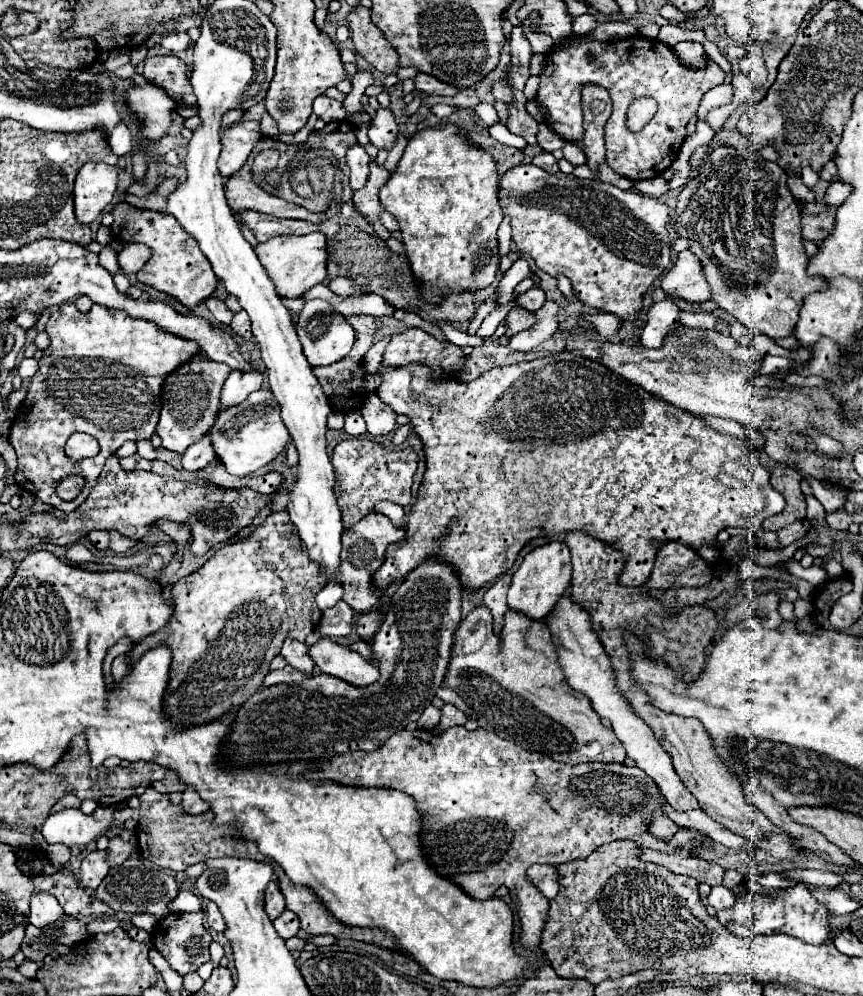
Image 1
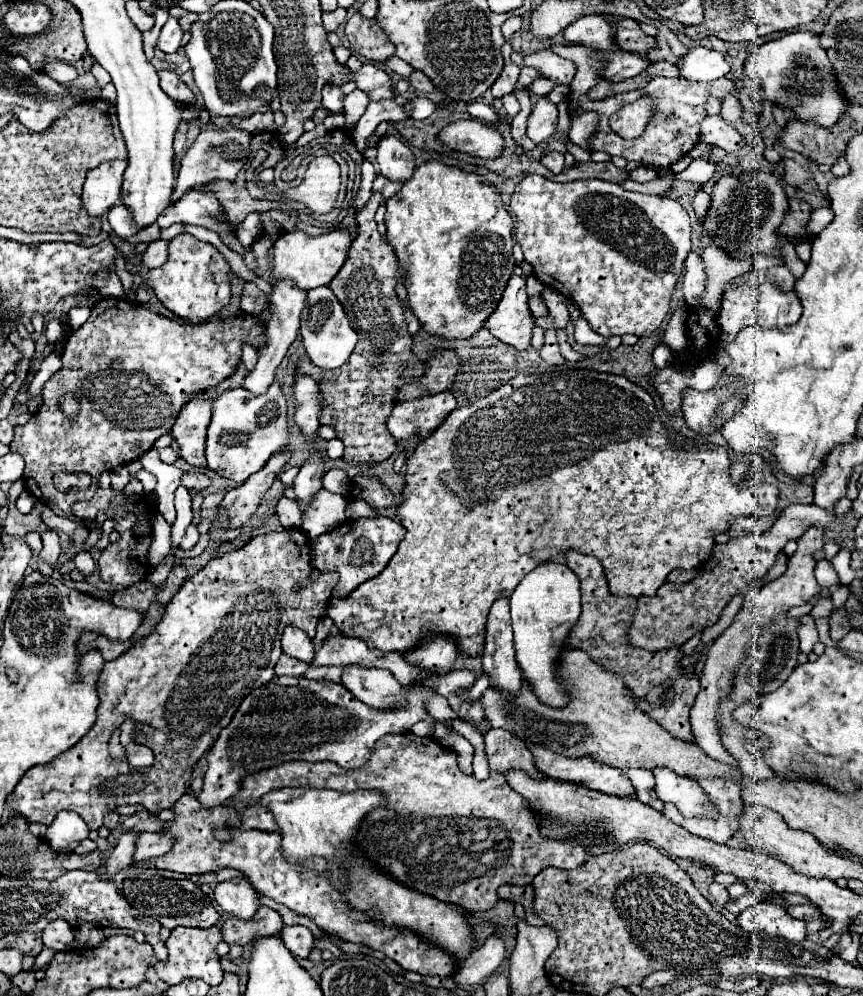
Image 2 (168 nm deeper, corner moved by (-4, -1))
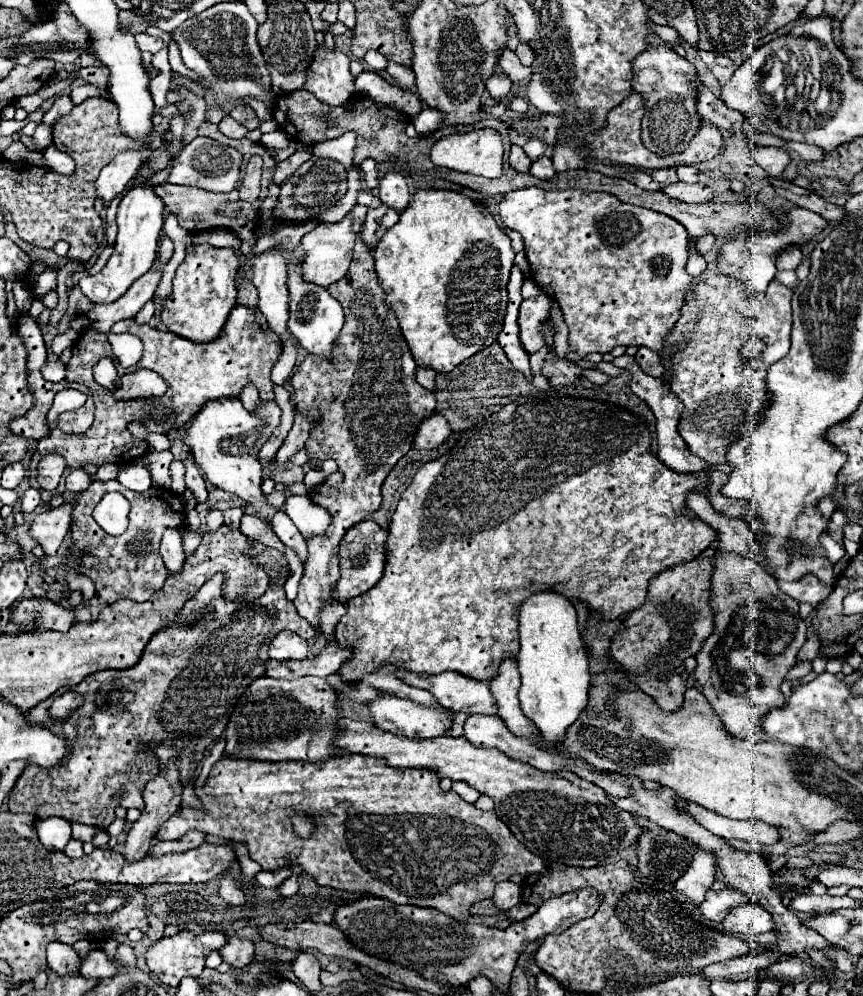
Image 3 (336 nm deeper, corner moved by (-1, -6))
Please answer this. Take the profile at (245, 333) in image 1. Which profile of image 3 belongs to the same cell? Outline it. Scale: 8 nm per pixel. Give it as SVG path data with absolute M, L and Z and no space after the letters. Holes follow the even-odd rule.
M251 384L245 386L245 392L241 392L239 400L241 400L241 404L243 404L249 412L257 412L257 408L259 408L259 396L257 396L257 390L253 390Z

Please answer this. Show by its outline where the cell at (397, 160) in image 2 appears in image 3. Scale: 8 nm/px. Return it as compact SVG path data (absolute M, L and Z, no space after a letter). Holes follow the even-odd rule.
M397 170L387 172L381 178L381 182L379 182L379 198L391 210L395 210L395 212L401 214L409 206L409 202L411 202L411 194L409 194L405 176L399 174Z

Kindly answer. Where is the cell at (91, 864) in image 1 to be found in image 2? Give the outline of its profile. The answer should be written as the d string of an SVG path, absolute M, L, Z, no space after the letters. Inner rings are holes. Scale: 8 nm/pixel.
M126 831L120 835L116 847L112 849L110 857L106 859L104 865L104 879L112 879L120 869L124 869L126 865L132 863L132 851L134 851L134 831Z

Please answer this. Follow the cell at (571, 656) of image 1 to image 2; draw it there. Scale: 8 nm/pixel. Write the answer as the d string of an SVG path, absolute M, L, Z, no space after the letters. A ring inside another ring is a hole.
M656 767L652 773L656 777L658 799L674 803L684 817L714 817L714 809L696 779L682 777L668 767Z

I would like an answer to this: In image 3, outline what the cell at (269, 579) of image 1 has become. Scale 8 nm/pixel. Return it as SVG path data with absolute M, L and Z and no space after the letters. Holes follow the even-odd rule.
M283 570L283 576L277 586L271 586L265 596L257 600L257 604L251 606L251 610L243 610L243 606L223 600L221 584L223 576L215 574L193 600L185 604L185 612L181 612L177 624L173 628L165 628L165 632L159 632L153 636L153 640L147 644L143 658L137 666L129 670L101 670L91 676L87 676L81 684L77 684L73 690L85 696L85 704L73 712L73 716L67 722L53 722L47 714L45 700L37 704L33 710L29 710L29 722L37 726L45 726L57 736L65 736L69 742L69 754L67 758L59 760L53 768L41 768L41 766L29 766L23 770L23 774L17 778L17 784L9 792L9 810L11 812L27 812L35 818L49 818L59 816L69 822L81 822L97 828L107 828L115 818L115 808L137 808L143 810L143 798L141 792L145 784L157 774L157 760L149 760L149 756L141 756L137 752L137 746L161 746L169 744L175 748L181 748L181 760L177 760L177 768L181 772L183 784L189 782L193 776L197 764L203 760L203 752L207 746L217 742L223 732L225 724L229 722L229 716L233 712L233 704L239 700L241 692L249 688L249 684L255 678L265 676L265 660L269 658L267 650L281 630L293 630L303 640L311 640L315 636L315 630L297 614L293 602L287 600L283 592L283 584L289 578L287 570ZM211 606L213 612L205 612L203 608ZM185 620L195 620L191 626L185 626Z

